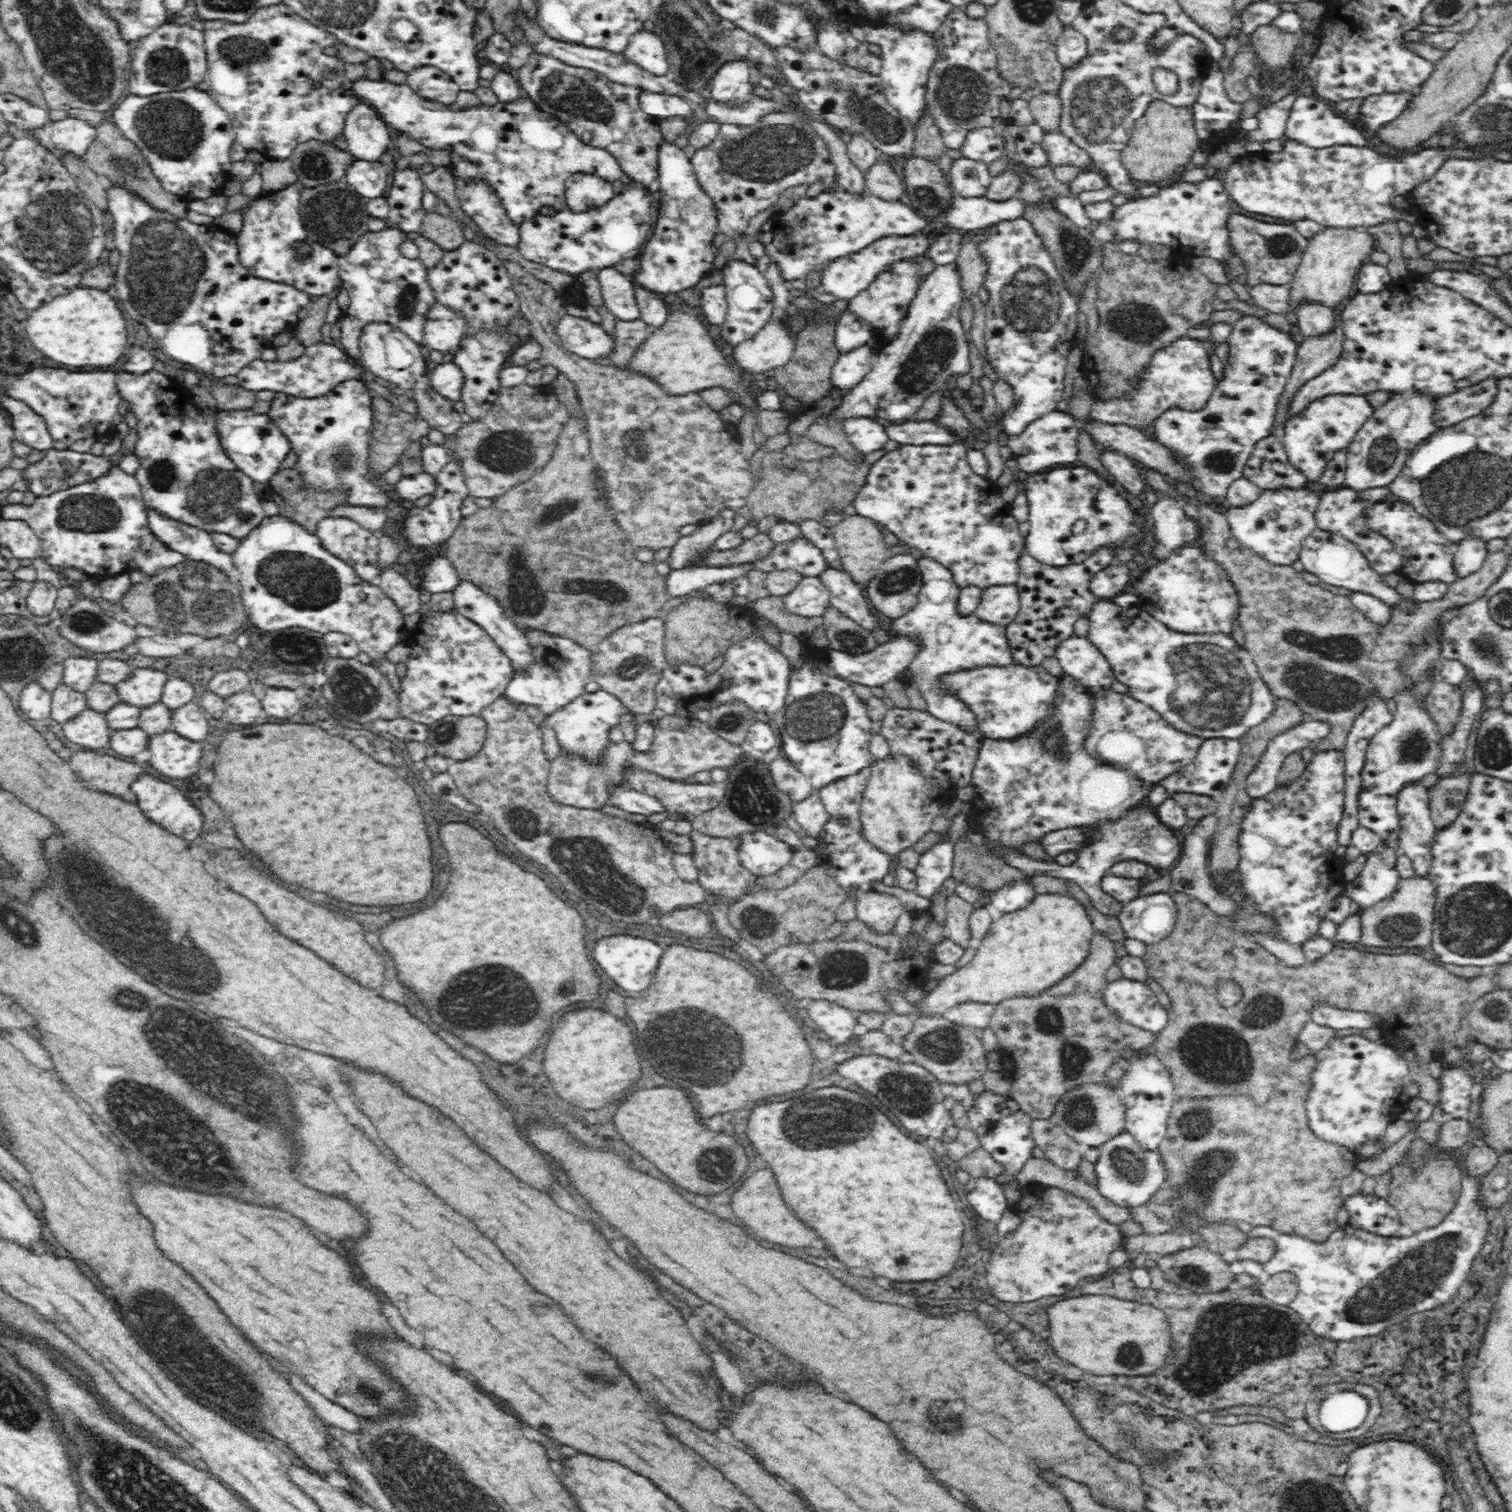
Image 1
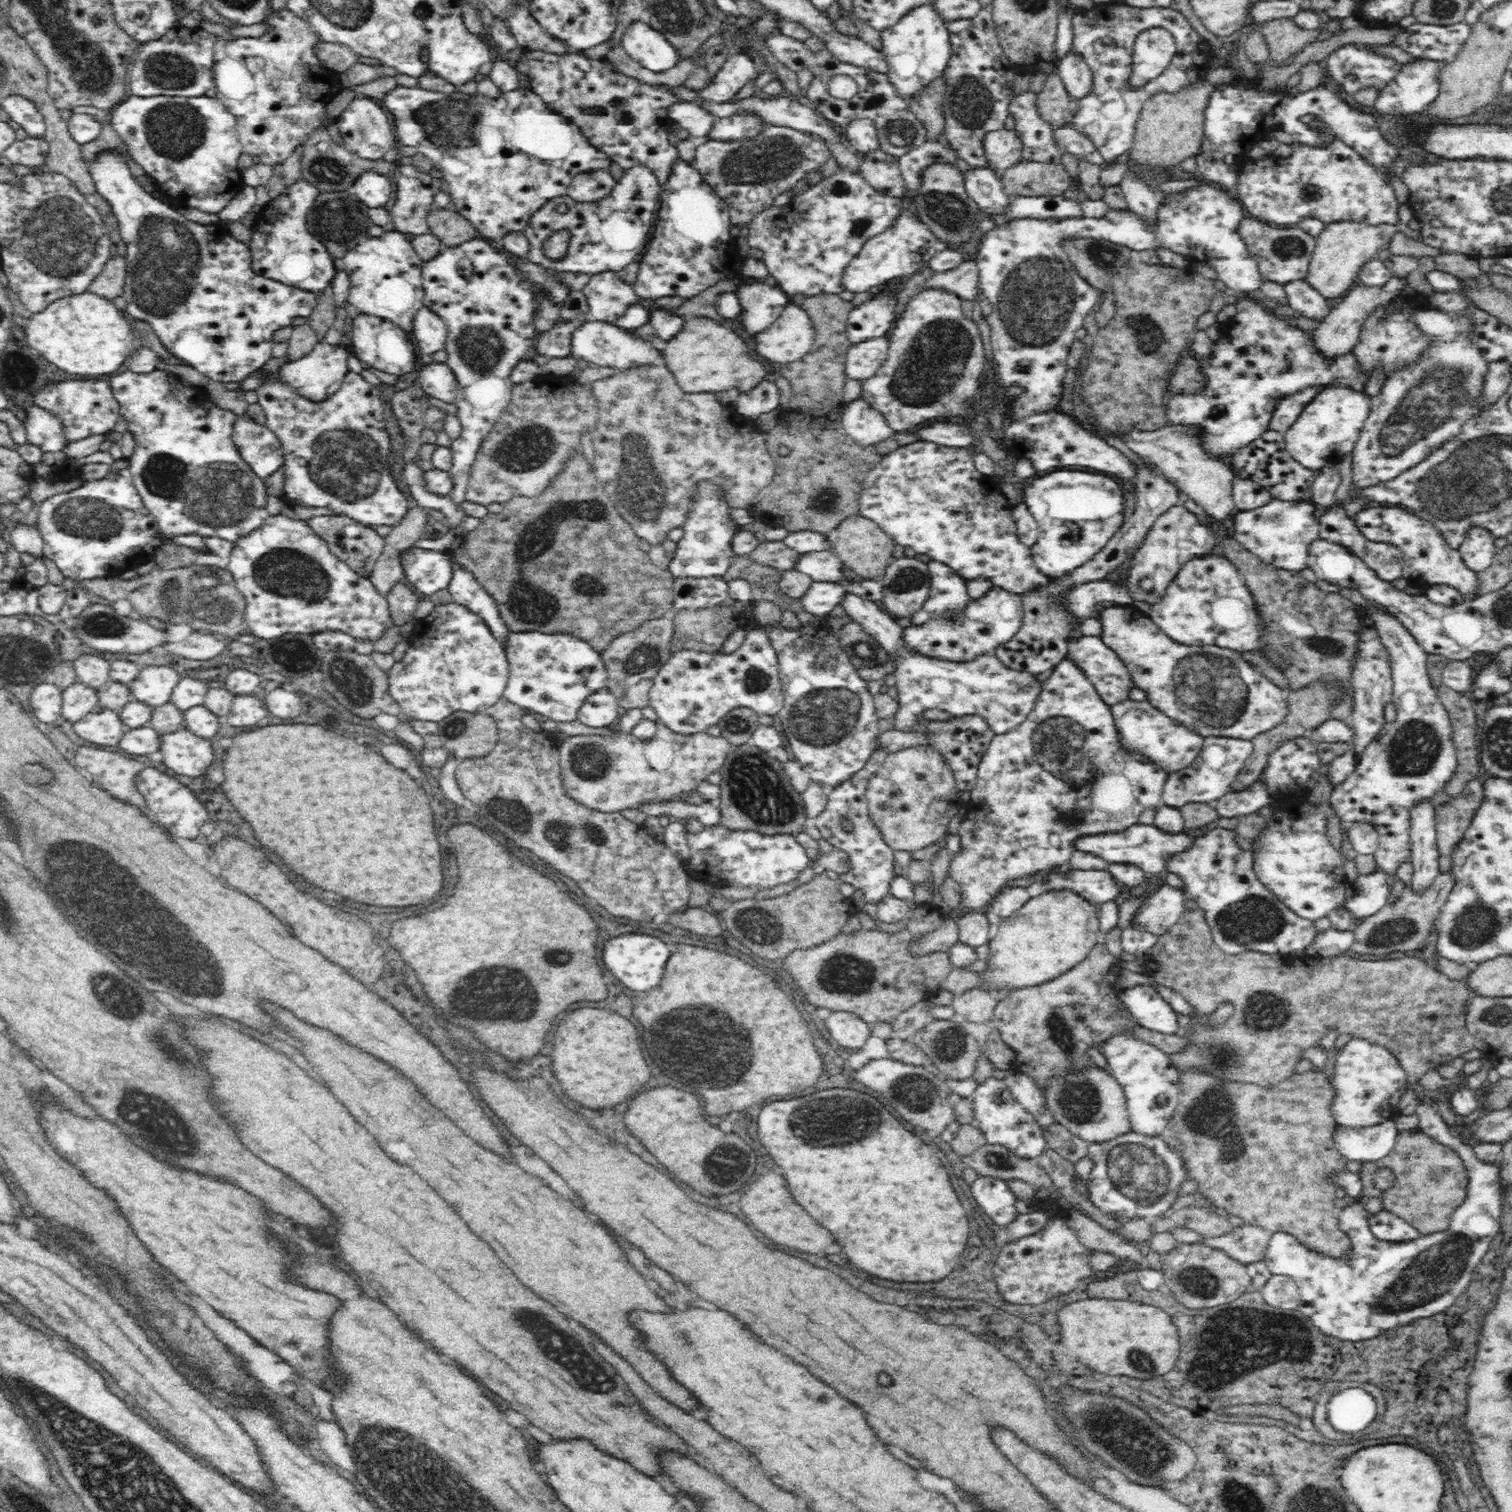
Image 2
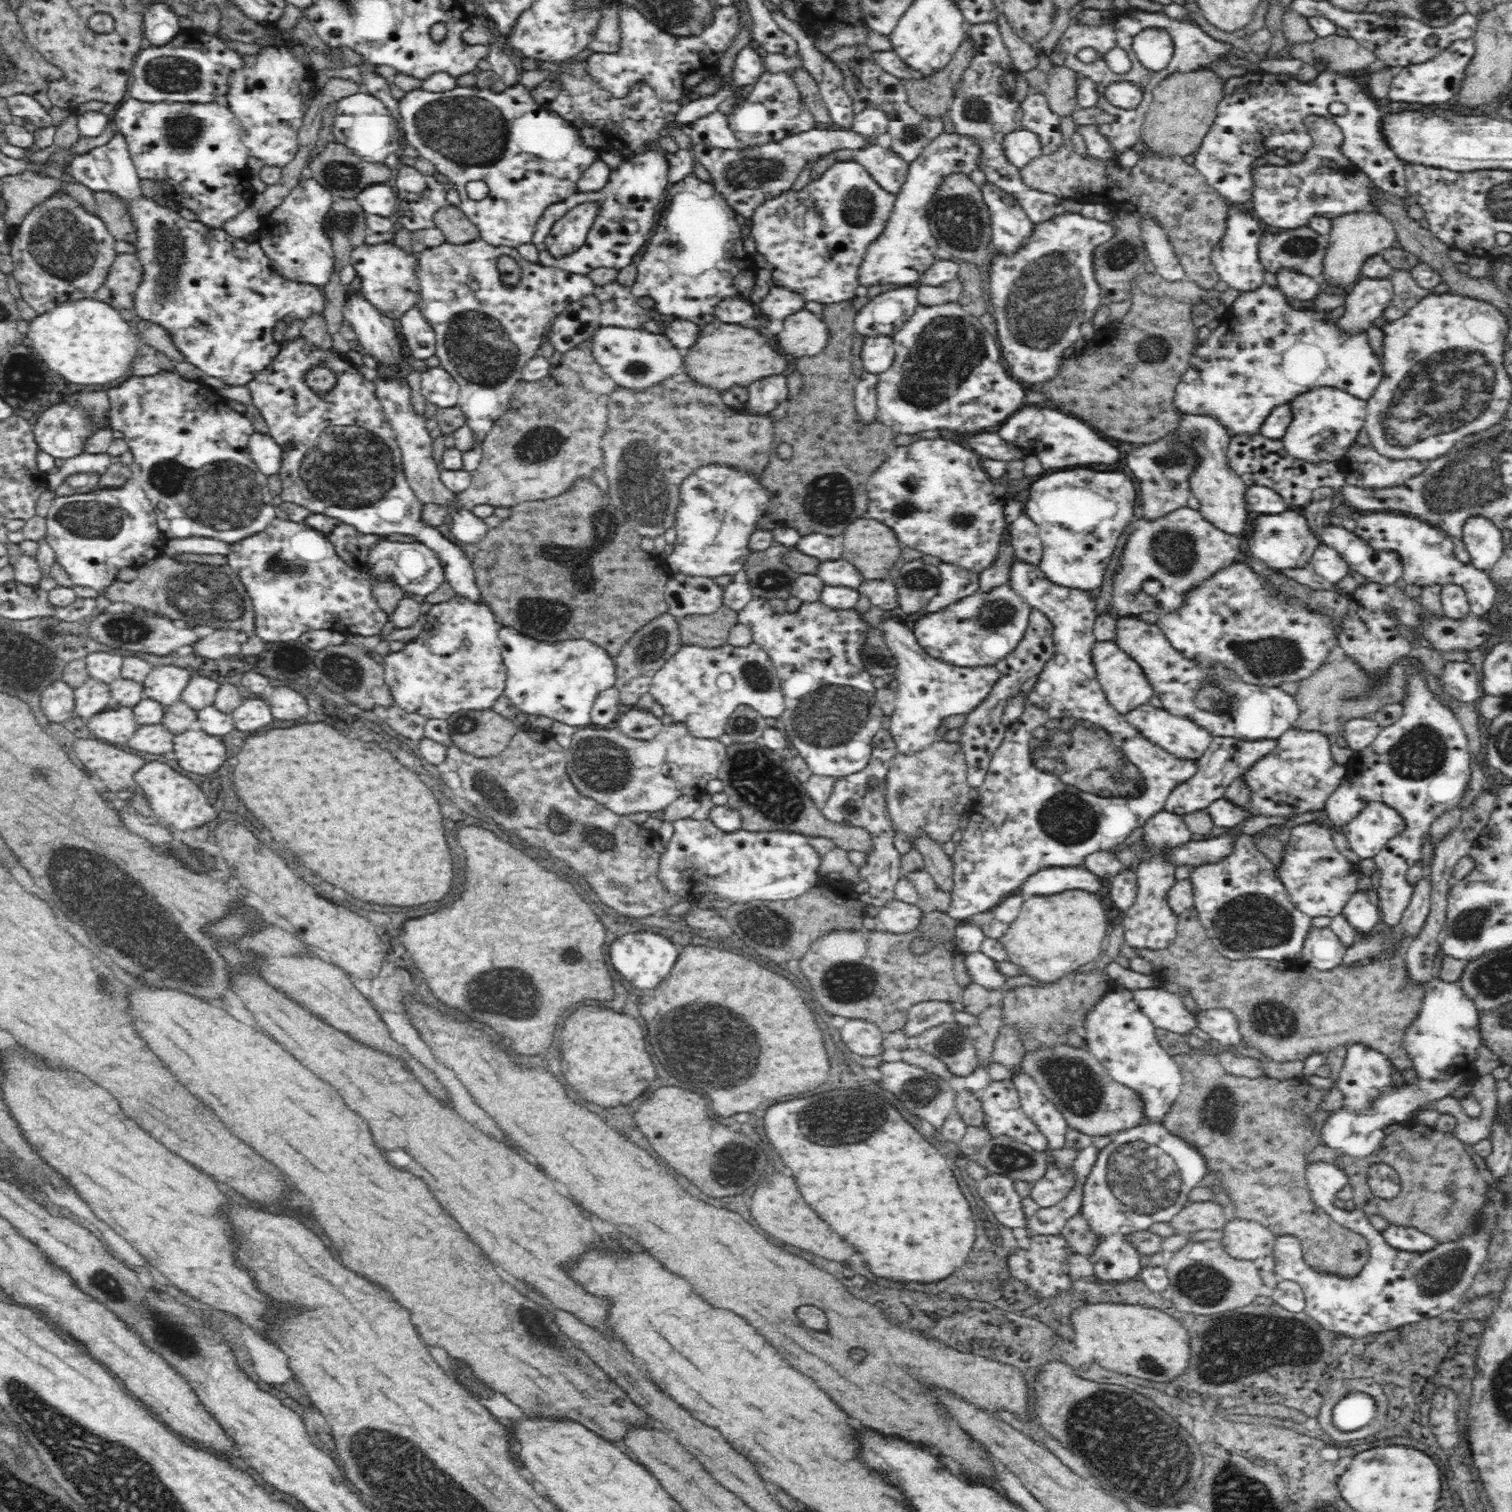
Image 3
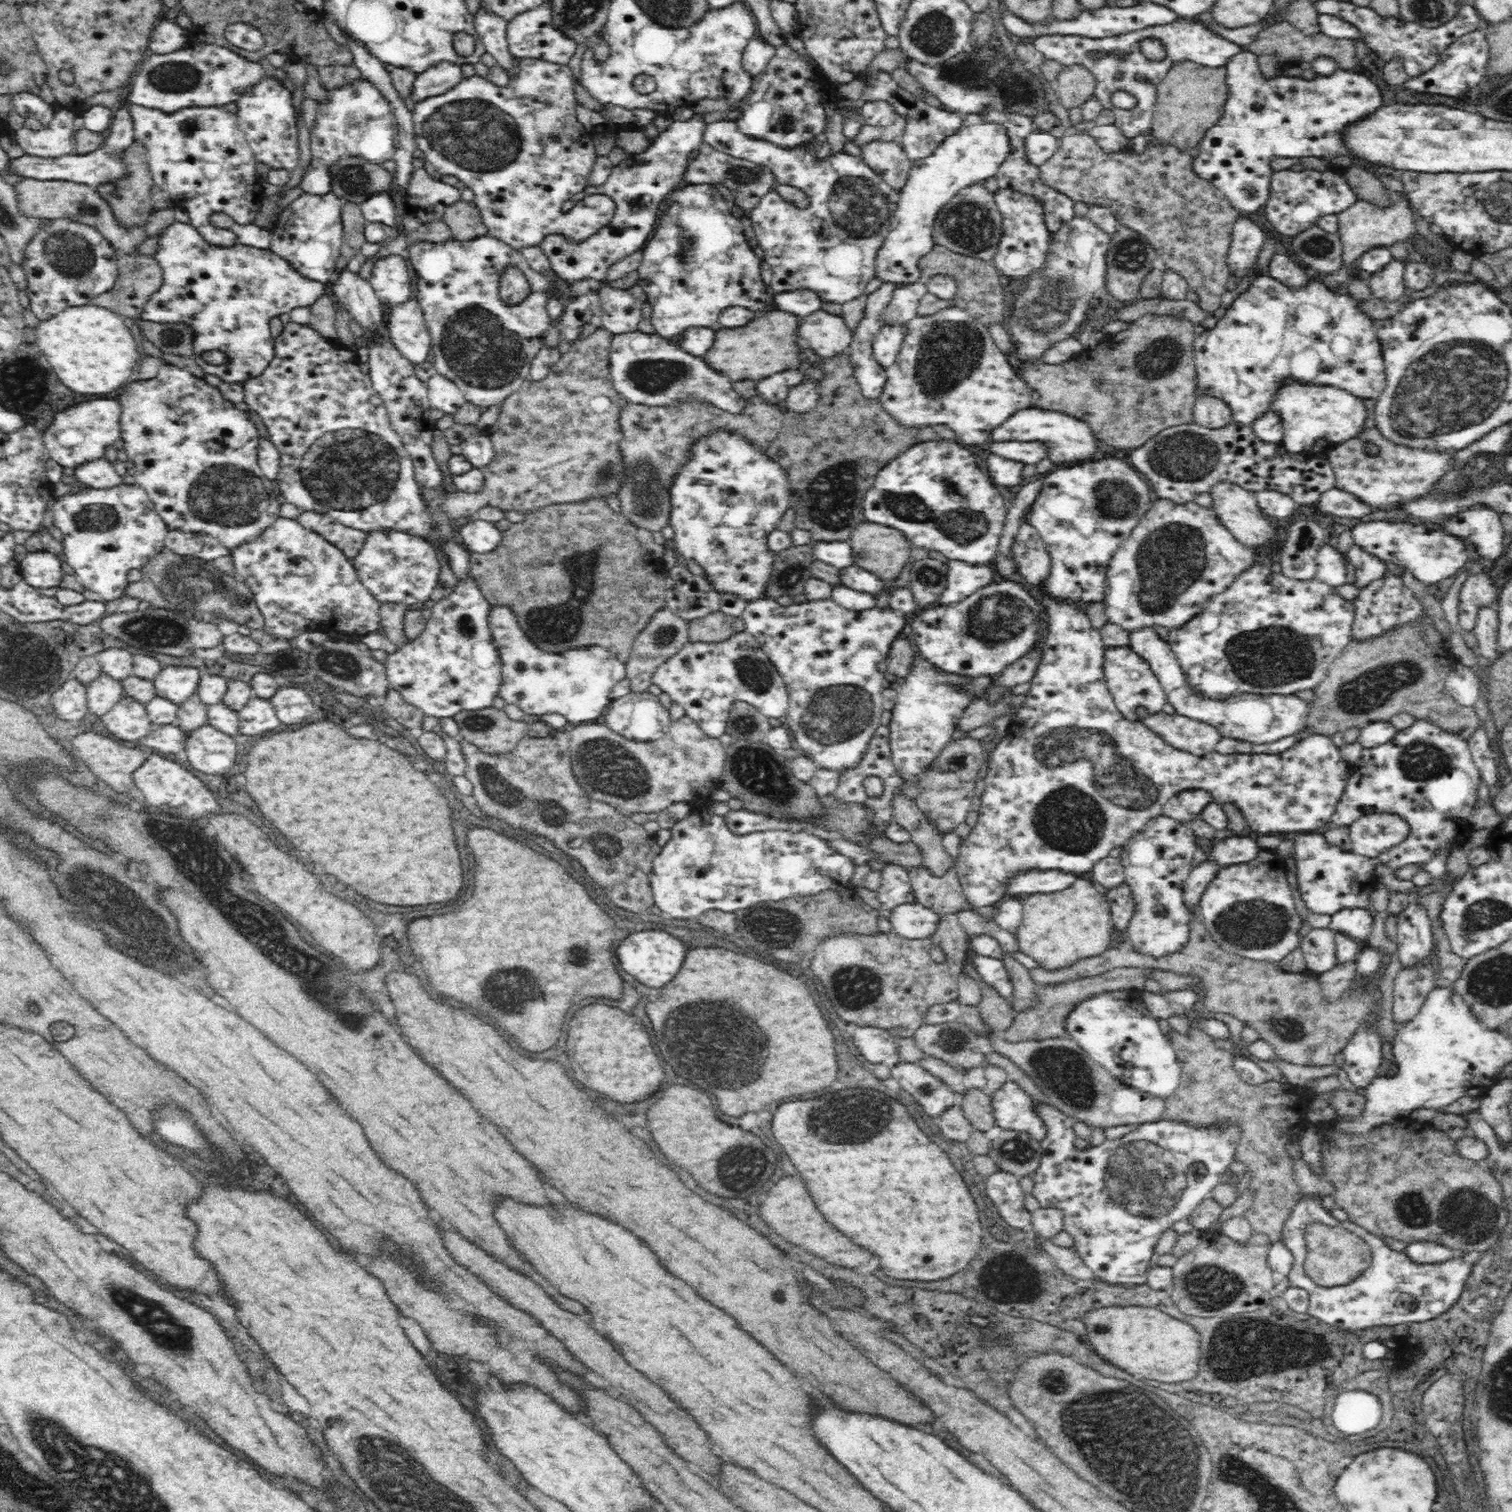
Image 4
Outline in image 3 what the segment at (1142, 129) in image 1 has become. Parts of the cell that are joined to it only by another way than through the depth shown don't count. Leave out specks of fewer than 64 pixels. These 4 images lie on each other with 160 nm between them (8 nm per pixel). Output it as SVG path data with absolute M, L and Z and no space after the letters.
M1210 68L1167 74L1166 78L1154 88L1150 112L1146 112L1146 120L1143 124L1141 142L1148 150L1158 155L1180 155L1184 157L1195 153L1217 116L1218 104L1224 97L1224 86L1225 79Z

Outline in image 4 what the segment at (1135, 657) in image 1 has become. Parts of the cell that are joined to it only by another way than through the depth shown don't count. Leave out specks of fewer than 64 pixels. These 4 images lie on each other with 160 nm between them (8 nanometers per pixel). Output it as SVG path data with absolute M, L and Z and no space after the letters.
M1142 628L1136 632L1130 632L1130 648L1134 652L1140 653L1140 656L1150 663L1150 667L1166 691L1167 702L1172 704L1178 714L1211 724L1220 731L1223 737L1254 743L1257 747L1261 747L1263 744L1270 744L1270 742L1295 735L1307 725L1311 714L1311 704L1296 695L1260 696L1238 693L1238 696L1234 696L1230 700L1208 700L1199 694L1194 694L1171 646L1160 638L1152 628Z

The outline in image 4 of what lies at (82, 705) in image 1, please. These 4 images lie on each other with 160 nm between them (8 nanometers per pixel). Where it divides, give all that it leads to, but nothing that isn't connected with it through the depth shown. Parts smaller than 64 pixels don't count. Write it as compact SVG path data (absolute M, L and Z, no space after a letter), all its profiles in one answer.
M100 675L87 687L88 710L98 717L110 712L112 707L125 697L122 681L114 679L110 675Z

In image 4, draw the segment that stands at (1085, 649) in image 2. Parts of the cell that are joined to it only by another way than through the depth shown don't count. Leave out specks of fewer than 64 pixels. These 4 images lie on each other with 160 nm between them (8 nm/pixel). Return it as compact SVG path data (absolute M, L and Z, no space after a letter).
M1130 647L1108 648L1104 654L1104 675L1106 675L1106 684L1111 692L1112 698L1118 707L1118 710L1129 720L1141 720L1138 716L1138 710L1142 708L1146 716L1160 714L1164 710L1164 704L1167 702L1166 691L1156 677L1156 673L1150 667L1150 663L1140 656L1140 653L1134 652Z

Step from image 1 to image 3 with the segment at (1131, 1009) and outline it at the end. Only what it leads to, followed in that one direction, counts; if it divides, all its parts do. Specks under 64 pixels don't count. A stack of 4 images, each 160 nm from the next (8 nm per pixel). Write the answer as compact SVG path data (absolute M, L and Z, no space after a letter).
M1160 985L1157 988L1134 990L1134 1001L1156 1028L1185 1035L1198 1028L1198 1020L1188 1011L1179 993L1168 992Z

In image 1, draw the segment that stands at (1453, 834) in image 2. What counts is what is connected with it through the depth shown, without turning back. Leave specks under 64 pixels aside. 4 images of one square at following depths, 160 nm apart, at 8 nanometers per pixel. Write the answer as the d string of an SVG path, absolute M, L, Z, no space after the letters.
M1466 771L1456 778L1441 779L1438 786L1430 791L1431 817L1437 831L1445 830L1456 822L1462 806L1469 800L1472 782L1473 774Z

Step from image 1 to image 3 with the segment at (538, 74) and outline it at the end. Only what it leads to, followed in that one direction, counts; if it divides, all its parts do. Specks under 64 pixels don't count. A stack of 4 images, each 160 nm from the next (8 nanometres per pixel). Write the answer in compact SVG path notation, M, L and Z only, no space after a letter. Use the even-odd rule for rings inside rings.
M572 58L565 64L558 64L560 70L554 73L557 81L545 80L538 88L531 90L536 104L545 110L552 110L564 120L572 122L580 132L588 146L598 150L617 150L624 160L632 158L634 153L660 149L657 140L659 131L666 127L680 110L680 102L664 103L656 99L654 90L644 81L636 82L632 93L626 99L612 99L585 72L585 61ZM814 129L800 132L796 136L788 136L780 142L770 142L748 150L718 149L709 145L697 144L689 150L678 150L676 153L668 152L670 161L670 174L668 180L671 184L678 183L688 176L695 176L696 164L704 166L709 172L713 187L724 197L724 200L735 210L736 213L748 216L753 215L754 209L760 206L764 200L790 192L798 174L805 166L818 161L822 156L850 148L858 150L872 145L873 140L862 133L842 129Z

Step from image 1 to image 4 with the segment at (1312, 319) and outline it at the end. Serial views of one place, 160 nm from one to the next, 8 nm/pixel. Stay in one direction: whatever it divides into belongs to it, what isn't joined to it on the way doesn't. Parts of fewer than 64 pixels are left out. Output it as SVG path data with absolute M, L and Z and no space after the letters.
M1274 253L1268 262L1268 275L1290 288L1300 288L1308 281L1310 272L1290 254Z

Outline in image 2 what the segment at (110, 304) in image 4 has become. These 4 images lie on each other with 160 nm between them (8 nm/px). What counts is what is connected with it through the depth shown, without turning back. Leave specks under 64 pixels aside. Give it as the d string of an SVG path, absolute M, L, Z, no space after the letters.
M116 255L103 266L102 272L90 284L88 291L112 301L118 296L124 297L124 286L128 274L128 263L123 255Z

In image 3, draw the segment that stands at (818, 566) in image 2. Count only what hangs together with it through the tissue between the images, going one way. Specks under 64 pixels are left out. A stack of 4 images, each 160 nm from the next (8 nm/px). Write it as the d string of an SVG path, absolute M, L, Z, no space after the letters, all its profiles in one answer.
M843 558L826 562L821 561L818 576L827 585L850 587L853 589L860 588L866 582L861 571Z

